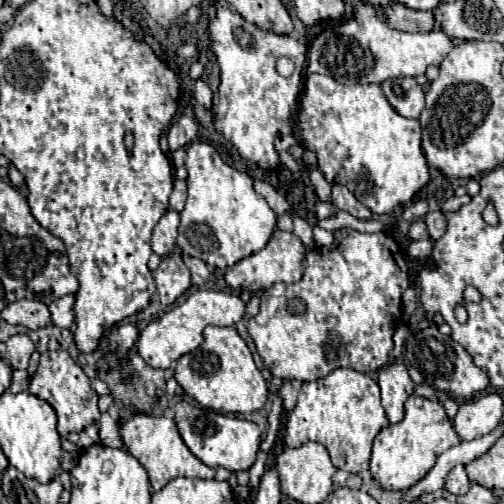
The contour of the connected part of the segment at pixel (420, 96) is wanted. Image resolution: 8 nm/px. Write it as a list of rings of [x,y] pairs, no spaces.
[[[395,78],[381,84],[389,104],[405,118],[419,118],[425,108],[425,92],[415,78]]]

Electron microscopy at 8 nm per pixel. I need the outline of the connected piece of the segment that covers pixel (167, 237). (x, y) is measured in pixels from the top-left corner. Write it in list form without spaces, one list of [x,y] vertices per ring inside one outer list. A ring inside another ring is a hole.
[[[167,210],[155,224],[151,236],[151,248],[157,256],[167,256],[169,252],[173,252],[177,240],[177,228],[179,228],[179,214],[175,210]]]

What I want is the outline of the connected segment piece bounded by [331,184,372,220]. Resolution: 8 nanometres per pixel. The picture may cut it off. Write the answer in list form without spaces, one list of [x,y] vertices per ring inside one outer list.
[[[335,184],[331,190],[331,196],[333,196],[333,202],[335,202],[335,206],[339,210],[348,212],[351,216],[359,218],[359,220],[369,220],[372,218],[371,210],[365,208],[347,187],[341,184]]]

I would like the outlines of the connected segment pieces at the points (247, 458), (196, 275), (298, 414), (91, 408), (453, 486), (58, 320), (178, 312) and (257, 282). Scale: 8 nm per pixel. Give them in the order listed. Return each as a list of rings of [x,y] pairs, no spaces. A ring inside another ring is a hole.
[[[177,402],[173,410],[179,434],[185,440],[187,448],[207,466],[211,468],[223,466],[231,472],[239,472],[239,470],[249,470],[255,464],[261,444],[261,430],[255,422],[235,416],[225,416],[209,408],[197,408],[187,402]]]
[[[183,256],[183,260],[185,260],[185,266],[189,268],[189,272],[191,272],[191,282],[197,286],[197,288],[201,288],[203,284],[205,284],[205,280],[209,278],[209,270],[207,270],[207,264],[203,262],[203,260],[199,260],[199,258],[193,258],[193,256]]]
[[[337,368],[329,376],[315,382],[296,382],[298,386],[297,406],[289,414],[285,424],[285,444],[297,448],[309,440],[323,444],[329,450],[333,464],[351,474],[369,470],[369,456],[373,438],[381,428],[389,424],[381,406],[379,384],[361,372],[351,368]]]
[[[65,350],[41,354],[39,368],[33,374],[31,384],[29,384],[29,392],[43,398],[45,402],[49,402],[53,406],[53,410],[57,412],[57,418],[59,418],[57,430],[63,438],[67,438],[67,434],[71,434],[71,432],[81,432],[99,420],[99,408],[97,408],[99,396],[91,388],[87,374],[77,366],[75,360],[71,360],[71,356]]]
[[[461,464],[455,466],[455,468],[449,472],[447,480],[445,480],[445,490],[451,492],[451,494],[463,496],[463,494],[469,492],[469,488],[471,488],[471,480],[469,480],[469,476],[467,476],[467,472],[465,472],[465,466],[461,466]]]
[[[67,294],[67,296],[61,296],[57,300],[53,300],[49,304],[49,310],[51,310],[51,320],[55,326],[59,328],[69,328],[75,320],[75,312],[73,312],[73,304],[75,304],[75,296],[73,294]]]
[[[199,290],[191,294],[183,304],[165,312],[161,318],[151,320],[139,334],[137,352],[153,368],[171,368],[171,364],[177,358],[195,350],[203,342],[201,332],[207,324],[233,326],[243,318],[243,314],[245,314],[245,302],[239,296],[219,290]]]
[[[275,230],[273,240],[269,240],[263,250],[239,260],[233,268],[227,268],[225,282],[233,290],[245,288],[249,292],[259,292],[259,290],[271,288],[275,282],[297,282],[303,274],[303,256],[305,256],[305,246],[293,232]]]

